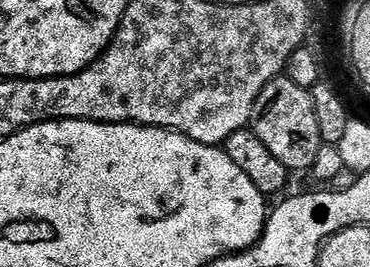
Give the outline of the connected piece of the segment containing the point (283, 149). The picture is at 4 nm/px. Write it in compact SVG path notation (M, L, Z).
M284 76L273 78L260 92L254 105L252 129L260 140L264 140L264 148L286 166L287 171L309 171L314 165L316 156L323 148L320 136L320 124L316 121L316 104L314 95L309 90L300 88L300 84L292 84Z

